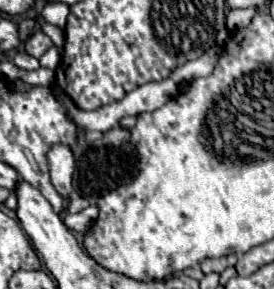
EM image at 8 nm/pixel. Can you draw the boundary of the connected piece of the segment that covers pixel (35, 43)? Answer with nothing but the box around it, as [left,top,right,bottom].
[26,30,52,58]

